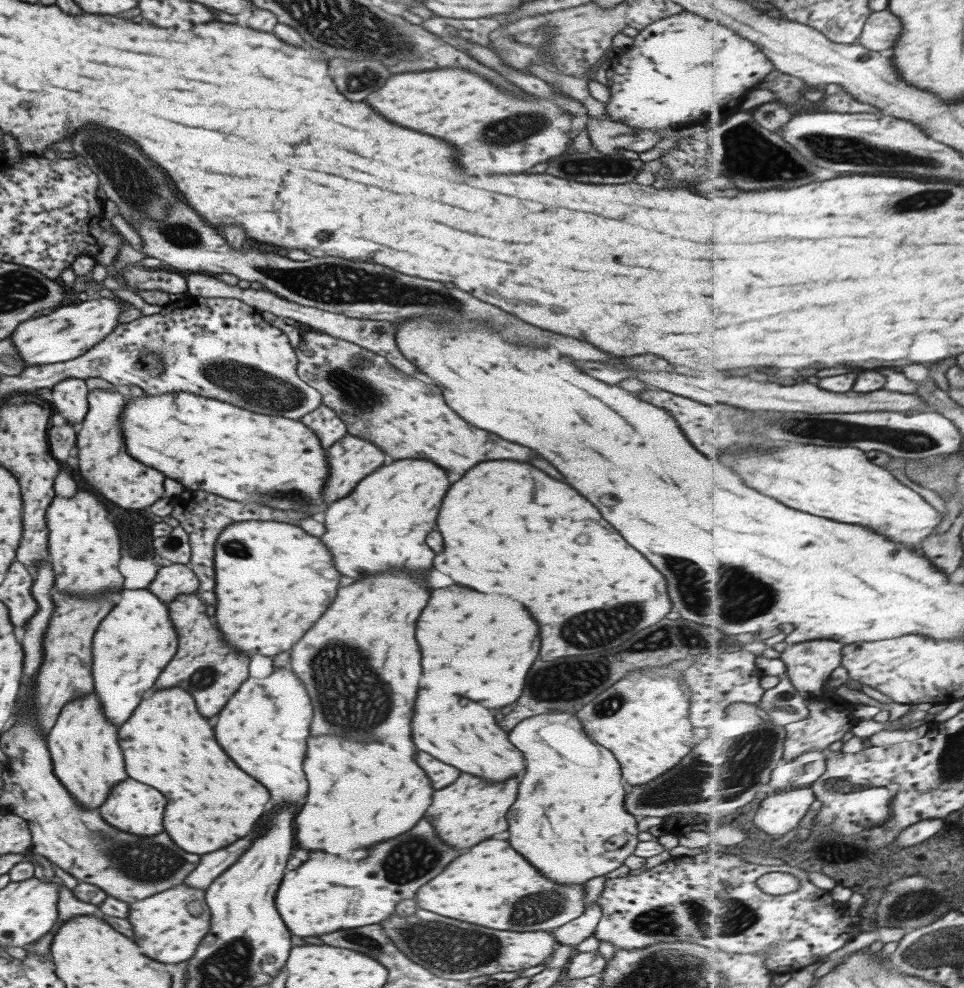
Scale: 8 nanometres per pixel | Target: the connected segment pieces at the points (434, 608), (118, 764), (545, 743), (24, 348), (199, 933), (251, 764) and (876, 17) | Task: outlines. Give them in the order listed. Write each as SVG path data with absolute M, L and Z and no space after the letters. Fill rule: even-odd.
M457 584L431 590L427 606L423 608L417 620L415 638L421 648L421 668L423 668L421 682L435 680L431 692L441 692L443 688L445 694L461 694L473 702L485 704L485 708L501 708L517 700L523 688L525 674L539 650L537 624L519 602L499 594L479 594L475 598L473 590L469 592L465 586Z
M93 690L69 700L61 707L45 739L54 775L85 808L98 808L109 788L127 778L123 772L123 756L117 744L117 728L105 718Z
M554 712L531 716L517 722L509 730L509 742L523 754L525 774L521 776L517 788L517 800L513 802L511 812L507 814L507 832L509 844L517 850L529 864L533 864L545 878L563 884L583 886L587 880L605 876L623 864L623 860L632 854L636 847L637 827L635 817L623 808L625 790L621 785L619 764L611 752L595 744L581 730L576 712ZM611 836L625 836L627 842L617 850L603 850L603 844Z
M88 298L76 305L57 306L47 315L25 320L17 325L9 338L27 365L44 365L73 360L101 342L115 327L122 306L115 299Z
M185 884L133 902L129 906L127 920L133 926L133 940L139 950L145 952L147 958L172 966L191 959L197 945L209 930L209 910L203 900L203 890L189 888Z
M273 668L265 678L247 678L225 708L217 714L213 734L227 756L269 790L271 806L297 802L305 796L307 782L301 772L305 742L309 736L311 702L303 684L289 668Z
M891 9L874 12L857 43L875 52L889 53L898 44L903 28L904 24Z

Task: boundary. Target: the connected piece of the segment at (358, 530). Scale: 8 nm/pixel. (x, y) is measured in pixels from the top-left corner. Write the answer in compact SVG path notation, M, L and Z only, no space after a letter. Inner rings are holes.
M395 460L391 464L379 466L375 472L364 476L357 484L357 488L353 488L353 492L329 504L325 509L325 516L322 516L325 534L319 538L331 552L333 566L339 570L339 574L349 576L353 580L363 578L365 572L375 574L387 568L409 572L429 570L433 552L425 546L425 536L435 528L437 510L447 488L449 488L447 472L427 460Z

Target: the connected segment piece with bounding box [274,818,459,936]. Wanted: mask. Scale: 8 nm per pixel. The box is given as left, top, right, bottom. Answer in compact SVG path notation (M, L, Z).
M421 818L409 832L373 844L373 848L365 850L365 856L361 860L341 858L325 852L307 852L307 860L283 876L275 894L275 908L293 936L315 936L315 934L319 936L341 928L378 924L394 914L395 905L399 900L413 899L415 890L421 884L437 876L443 870L443 866L447 866L457 856L459 852L443 844L435 836L433 826L425 818Z

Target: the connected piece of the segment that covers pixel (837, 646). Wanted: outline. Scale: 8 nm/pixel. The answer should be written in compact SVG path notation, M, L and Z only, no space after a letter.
M809 640L787 646L780 655L785 661L789 680L800 690L806 702L813 697L821 697L825 690L823 684L829 682L833 672L841 666L843 660L843 644L835 640Z

